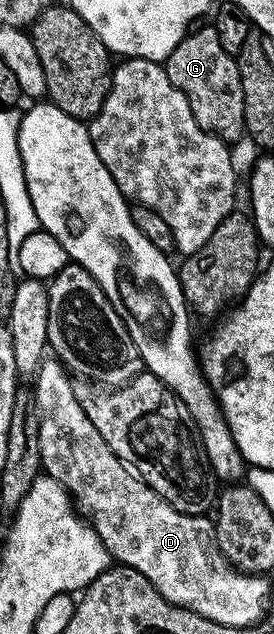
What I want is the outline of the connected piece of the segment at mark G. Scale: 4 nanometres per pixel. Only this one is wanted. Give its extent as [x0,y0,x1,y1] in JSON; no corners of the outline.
[164,27,245,142]

